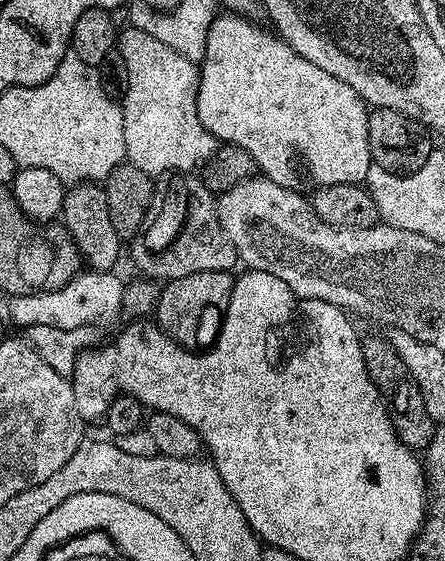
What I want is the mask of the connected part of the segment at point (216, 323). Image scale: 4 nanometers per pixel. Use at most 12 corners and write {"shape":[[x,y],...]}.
{"shape":[[232,271],[190,273],[158,291],[155,322],[207,349],[224,324]]}

